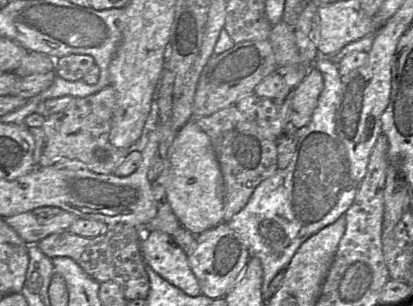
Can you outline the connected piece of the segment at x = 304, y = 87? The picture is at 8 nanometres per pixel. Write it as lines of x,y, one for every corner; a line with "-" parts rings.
313,66
293,96
290,119
292,129
299,130
309,123
323,88
323,76

